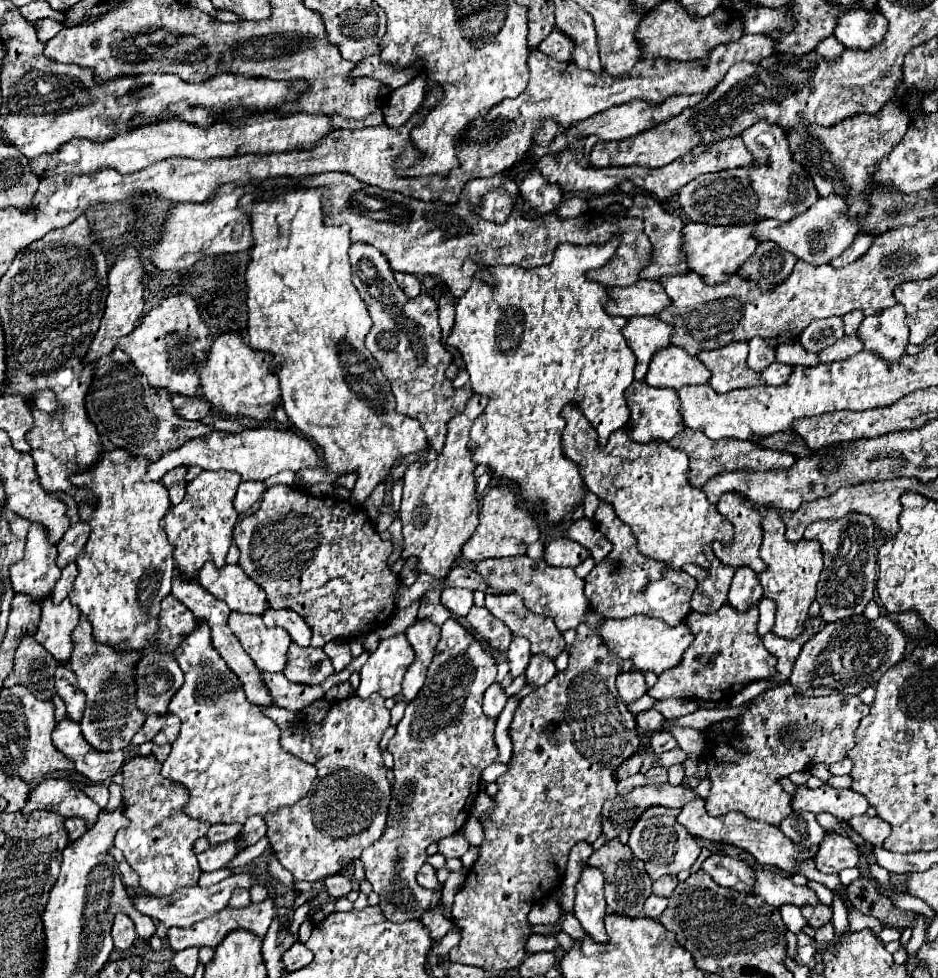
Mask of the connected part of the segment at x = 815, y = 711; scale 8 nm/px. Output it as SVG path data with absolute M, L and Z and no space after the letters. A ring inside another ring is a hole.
M786 681L774 685L758 695L750 709L736 719L736 727L720 737L708 737L702 761L708 765L710 773L710 795L706 799L706 811L710 815L724 815L730 811L740 811L748 819L762 821L778 827L790 809L790 795L780 787L778 777L788 777L794 771L806 771L812 763L836 763L848 755L854 747L854 731L864 715L868 715L868 705L856 699L854 695L828 695L828 697L798 697L792 691L792 685Z

